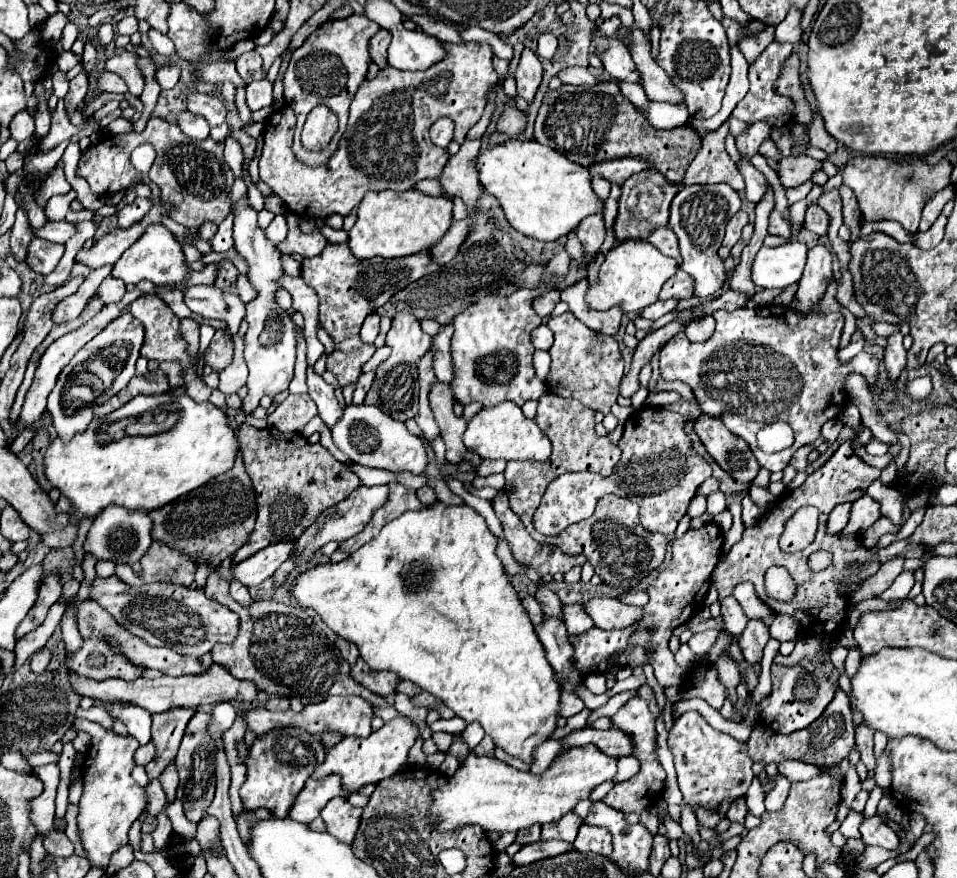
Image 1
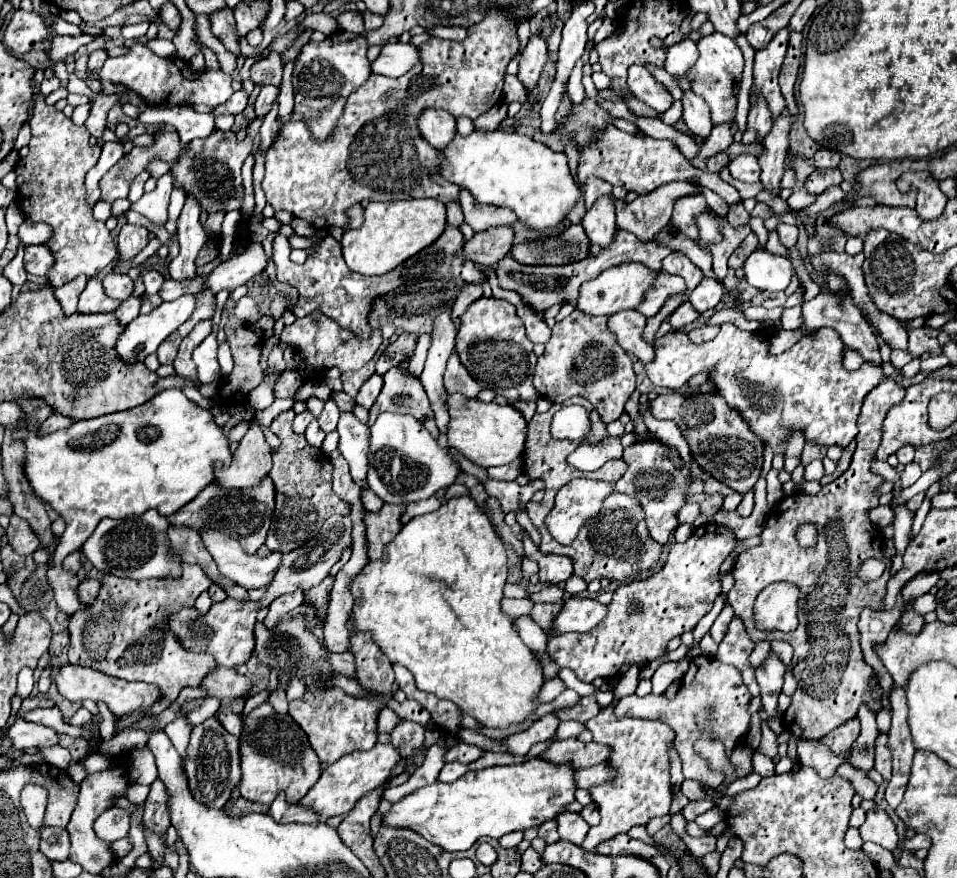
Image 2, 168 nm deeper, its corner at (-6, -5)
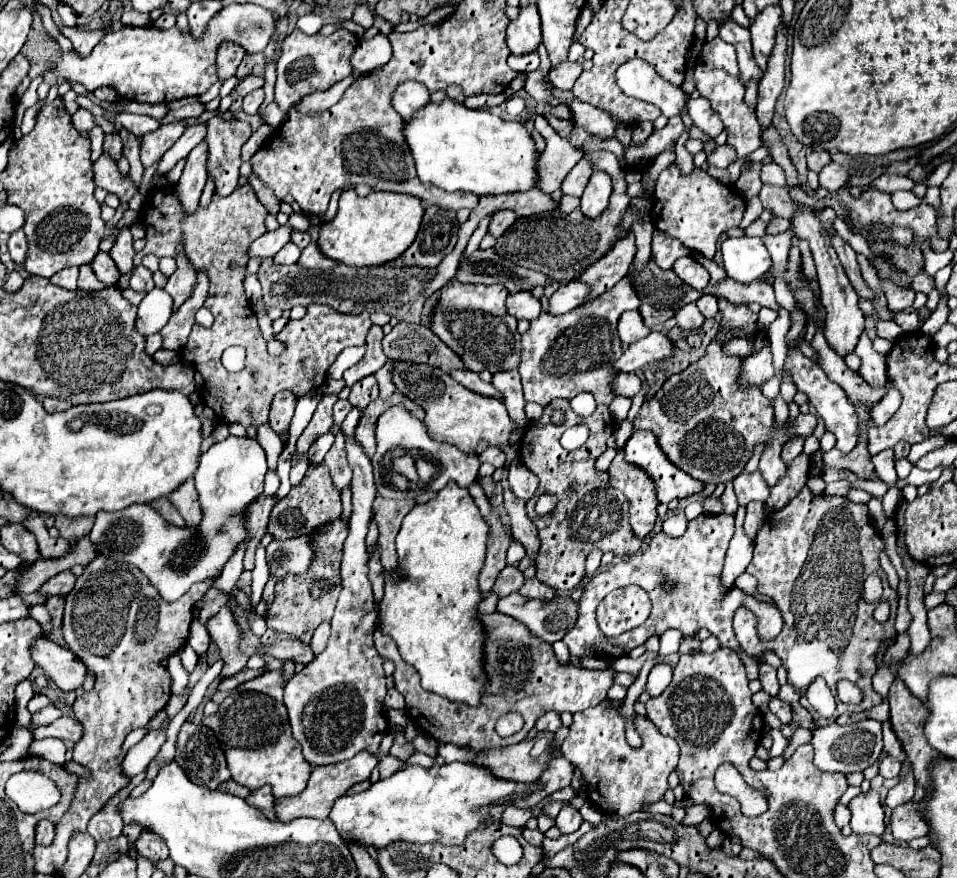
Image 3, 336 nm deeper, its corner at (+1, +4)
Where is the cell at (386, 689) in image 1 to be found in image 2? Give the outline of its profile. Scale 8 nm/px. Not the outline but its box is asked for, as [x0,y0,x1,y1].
[331,651,355,677]

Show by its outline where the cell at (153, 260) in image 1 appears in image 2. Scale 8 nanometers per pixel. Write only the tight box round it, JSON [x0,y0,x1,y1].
[131,171,173,225]

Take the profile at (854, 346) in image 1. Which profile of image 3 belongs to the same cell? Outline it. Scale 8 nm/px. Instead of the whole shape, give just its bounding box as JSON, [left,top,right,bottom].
[854,332,886,386]

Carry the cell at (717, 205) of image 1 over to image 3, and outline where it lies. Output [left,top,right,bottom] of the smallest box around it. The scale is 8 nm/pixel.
[696,294,718,318]

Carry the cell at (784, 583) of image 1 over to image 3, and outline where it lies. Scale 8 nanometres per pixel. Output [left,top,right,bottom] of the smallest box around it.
[562,514,782,680]

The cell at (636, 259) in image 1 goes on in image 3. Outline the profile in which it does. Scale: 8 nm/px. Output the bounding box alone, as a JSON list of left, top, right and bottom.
[548,280,590,314]

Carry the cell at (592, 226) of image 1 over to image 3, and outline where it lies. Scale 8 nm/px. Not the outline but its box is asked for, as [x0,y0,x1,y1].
[582,172,612,220]

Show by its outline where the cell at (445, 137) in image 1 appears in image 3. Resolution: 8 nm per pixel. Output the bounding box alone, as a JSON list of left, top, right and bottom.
[392,82,540,196]

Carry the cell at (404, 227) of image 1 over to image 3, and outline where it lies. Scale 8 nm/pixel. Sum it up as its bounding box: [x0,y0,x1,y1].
[318,190,424,266]

